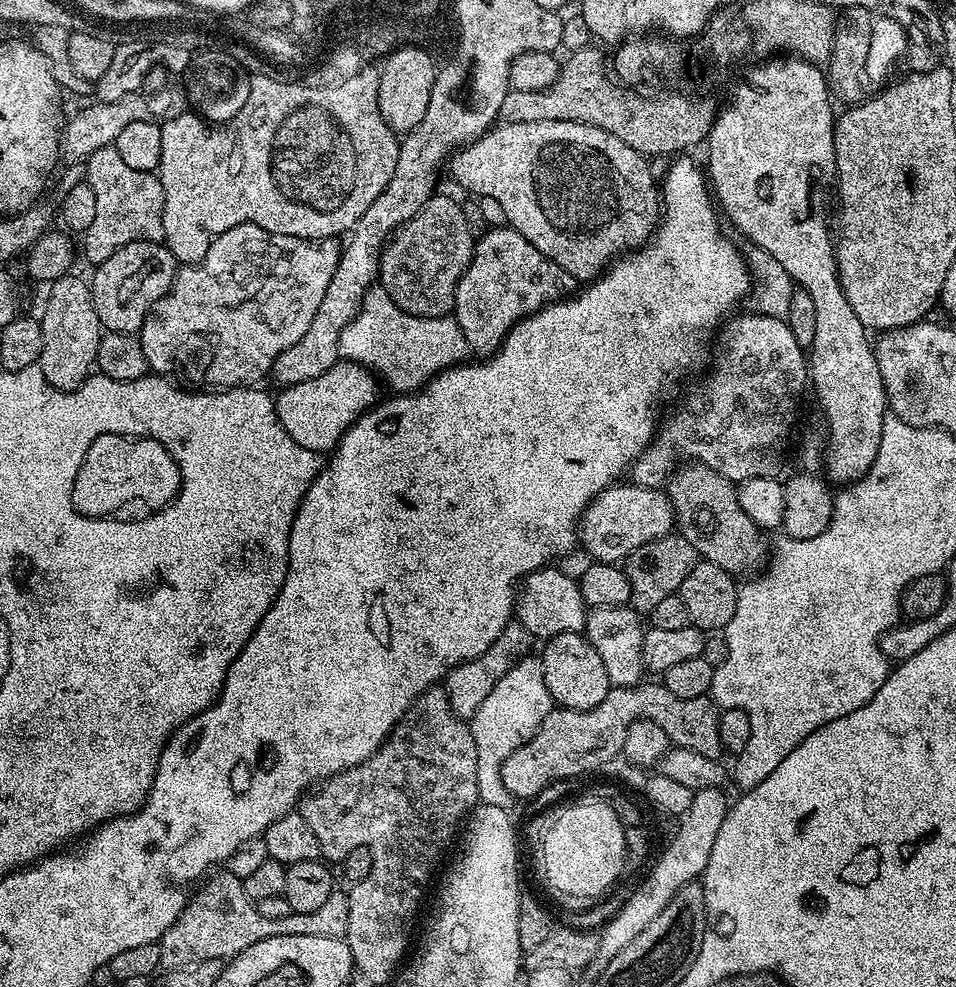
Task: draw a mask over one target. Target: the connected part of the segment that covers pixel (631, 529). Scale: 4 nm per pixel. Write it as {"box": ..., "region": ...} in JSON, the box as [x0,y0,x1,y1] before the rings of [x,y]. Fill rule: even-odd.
{"box":[578,482,673,564],"region":[[[617,482],[611,488],[602,490],[586,506],[580,515],[578,540],[593,561],[616,564],[624,562],[640,546],[669,535],[673,528],[672,503],[668,501],[667,491],[631,482]]]}

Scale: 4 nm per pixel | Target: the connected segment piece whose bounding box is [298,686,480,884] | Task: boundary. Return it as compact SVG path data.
M433 686L428 691L421 692L420 697L409 706L408 712L404 717L393 726L392 733L384 739L384 745L370 759L362 762L356 768L349 768L323 781L311 794L305 795L299 801L298 811L301 816L306 818L306 822L309 823L310 830L313 831L314 838L318 841L320 855L325 861L332 864L335 864L334 862L340 864L343 863L346 855L350 854L352 850L370 848L373 860L377 863L378 868L392 868L393 884L404 884L404 876L412 876L412 868L408 868L408 872L404 872L404 864L400 864L400 860L404 860L404 856L408 856L408 852L436 852L436 848L447 849L451 845L450 842L452 835L456 832L456 827L458 827L458 832L462 821L471 813L473 808L477 807L479 800L478 756L476 754L476 747L474 746L471 727L465 721L461 720L459 716L454 715L448 701L447 691L443 687Z

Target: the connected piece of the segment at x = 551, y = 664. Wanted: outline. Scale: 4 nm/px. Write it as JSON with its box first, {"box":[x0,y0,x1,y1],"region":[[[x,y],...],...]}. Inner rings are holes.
{"box":[540,632,610,710],"region":[[[567,632],[547,637],[548,644],[542,651],[540,661],[546,674],[546,690],[550,690],[553,705],[570,710],[590,710],[606,698],[610,683],[606,667],[602,664],[594,646],[584,634]]]}

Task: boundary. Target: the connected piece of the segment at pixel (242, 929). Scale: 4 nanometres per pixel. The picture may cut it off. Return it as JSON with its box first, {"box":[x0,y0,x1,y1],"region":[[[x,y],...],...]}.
{"box":[160,870,349,970],"region":[[[216,870],[211,873],[192,893],[188,905],[178,914],[178,918],[166,930],[160,941],[160,968],[171,970],[182,968],[190,964],[197,964],[203,960],[227,961],[229,958],[242,954],[254,942],[262,942],[271,936],[305,936],[306,938],[338,938],[345,939],[349,925],[348,892],[334,890],[318,910],[310,910],[310,914],[290,913],[286,918],[265,918],[258,914],[255,903],[246,894],[243,880],[238,879],[233,872]]]}

